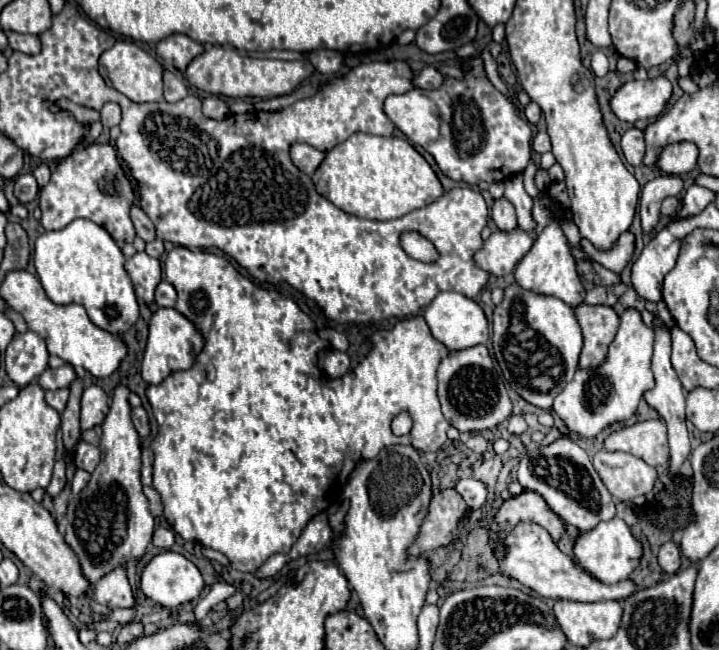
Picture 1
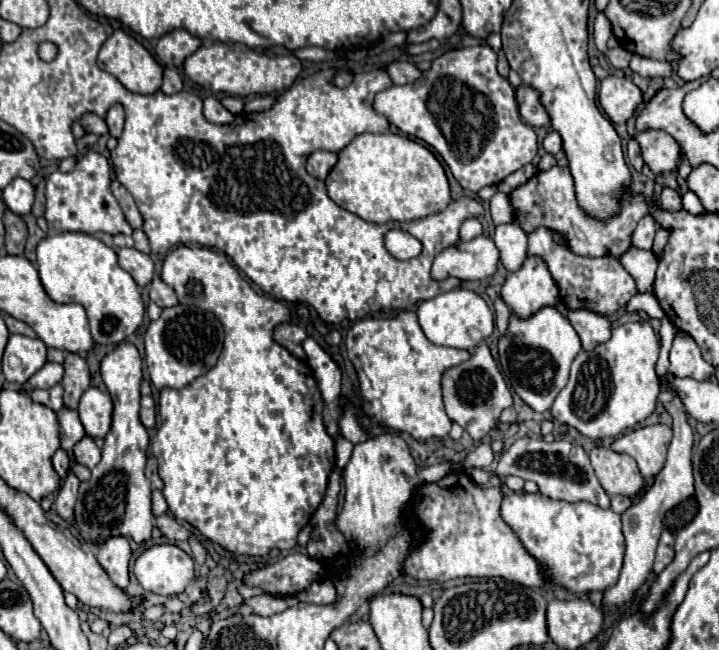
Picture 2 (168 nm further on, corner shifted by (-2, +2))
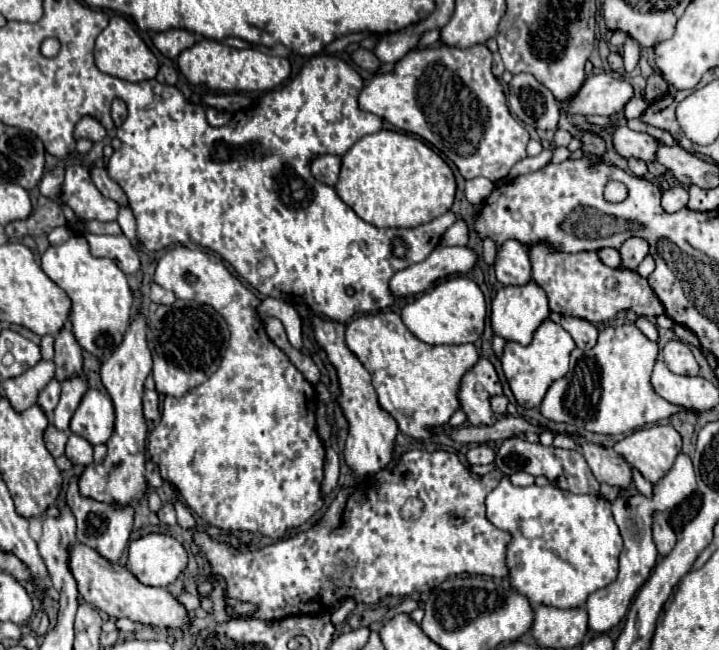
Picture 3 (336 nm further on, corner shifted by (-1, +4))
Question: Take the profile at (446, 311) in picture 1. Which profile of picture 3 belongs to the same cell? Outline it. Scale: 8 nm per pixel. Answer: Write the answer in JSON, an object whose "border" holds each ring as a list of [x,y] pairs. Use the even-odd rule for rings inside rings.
{"border":[[[451,277],[437,283],[423,295],[417,295],[411,303],[403,307],[401,317],[407,329],[423,343],[429,345],[475,343],[485,329],[487,303],[475,281],[471,281],[469,277]]]}

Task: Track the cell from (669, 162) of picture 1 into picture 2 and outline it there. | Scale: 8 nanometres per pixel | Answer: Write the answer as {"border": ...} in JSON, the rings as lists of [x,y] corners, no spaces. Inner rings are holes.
{"border":[[[648,129],[648,131],[636,133],[634,139],[640,145],[644,163],[656,175],[676,169],[676,165],[678,165],[678,161],[682,157],[682,149],[668,133],[656,131],[656,129]]]}

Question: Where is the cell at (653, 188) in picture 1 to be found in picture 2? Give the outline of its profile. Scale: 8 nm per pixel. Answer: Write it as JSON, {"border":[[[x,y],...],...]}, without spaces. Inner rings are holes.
{"border":[[[646,215],[646,217],[638,223],[638,227],[636,227],[634,235],[632,235],[632,247],[652,249],[654,233],[656,233],[656,223],[654,223],[654,219],[652,219],[650,215]]]}

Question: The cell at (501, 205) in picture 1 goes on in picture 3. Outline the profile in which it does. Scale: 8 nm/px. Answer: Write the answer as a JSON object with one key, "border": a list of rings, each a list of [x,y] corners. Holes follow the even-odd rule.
{"border":[[[507,239],[495,259],[495,273],[503,285],[523,285],[531,279],[531,263],[525,247],[517,239]]]}

